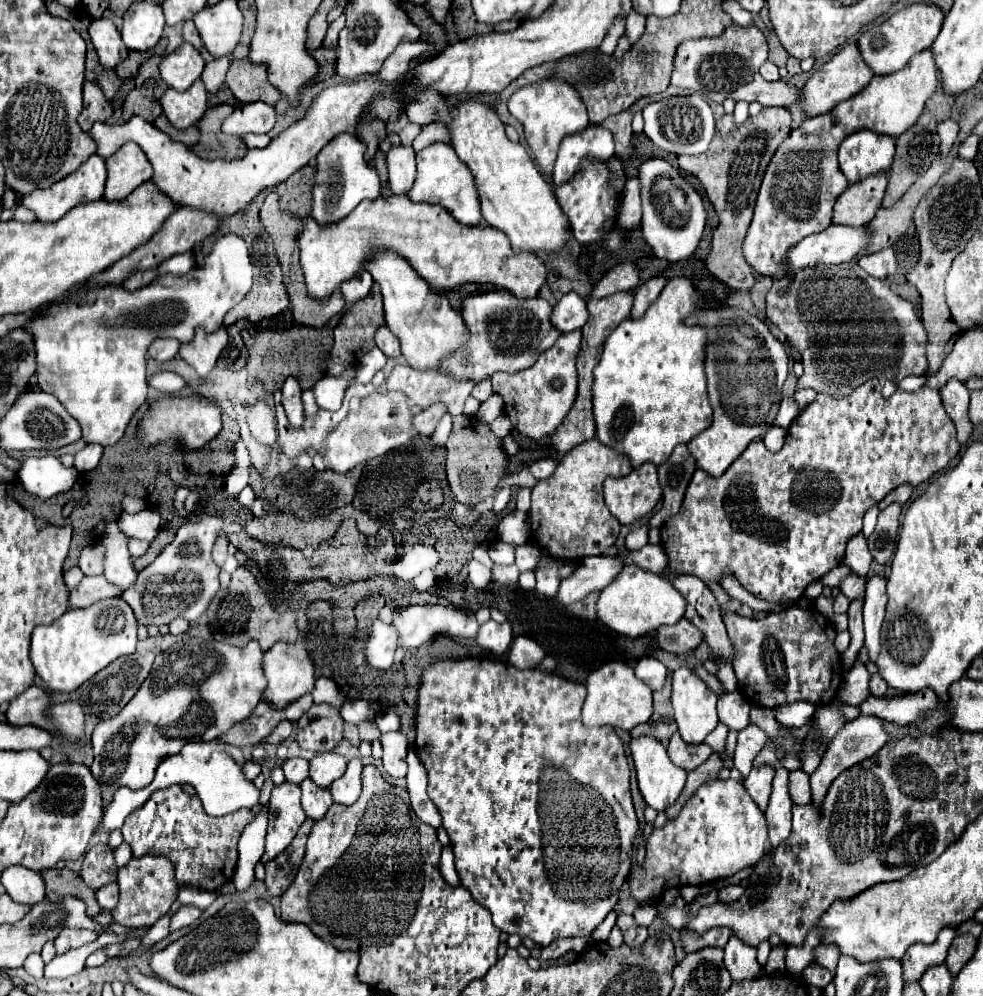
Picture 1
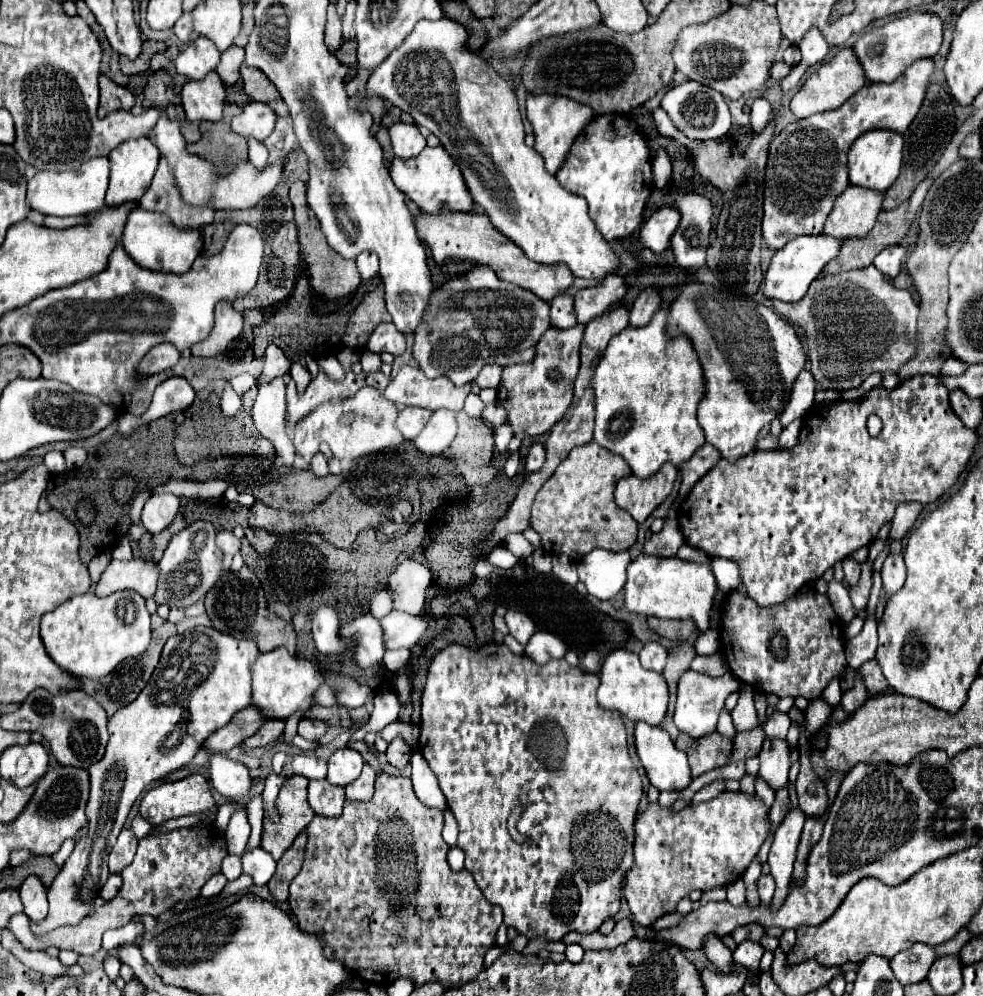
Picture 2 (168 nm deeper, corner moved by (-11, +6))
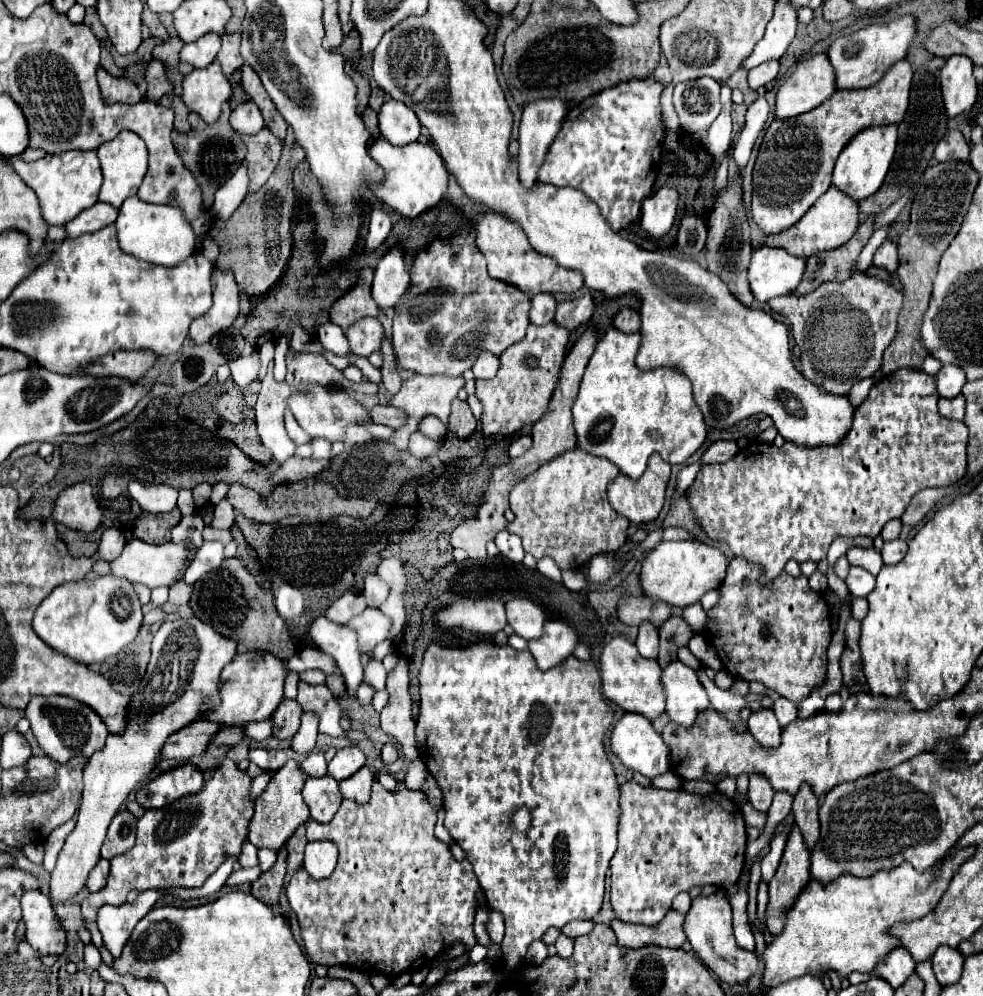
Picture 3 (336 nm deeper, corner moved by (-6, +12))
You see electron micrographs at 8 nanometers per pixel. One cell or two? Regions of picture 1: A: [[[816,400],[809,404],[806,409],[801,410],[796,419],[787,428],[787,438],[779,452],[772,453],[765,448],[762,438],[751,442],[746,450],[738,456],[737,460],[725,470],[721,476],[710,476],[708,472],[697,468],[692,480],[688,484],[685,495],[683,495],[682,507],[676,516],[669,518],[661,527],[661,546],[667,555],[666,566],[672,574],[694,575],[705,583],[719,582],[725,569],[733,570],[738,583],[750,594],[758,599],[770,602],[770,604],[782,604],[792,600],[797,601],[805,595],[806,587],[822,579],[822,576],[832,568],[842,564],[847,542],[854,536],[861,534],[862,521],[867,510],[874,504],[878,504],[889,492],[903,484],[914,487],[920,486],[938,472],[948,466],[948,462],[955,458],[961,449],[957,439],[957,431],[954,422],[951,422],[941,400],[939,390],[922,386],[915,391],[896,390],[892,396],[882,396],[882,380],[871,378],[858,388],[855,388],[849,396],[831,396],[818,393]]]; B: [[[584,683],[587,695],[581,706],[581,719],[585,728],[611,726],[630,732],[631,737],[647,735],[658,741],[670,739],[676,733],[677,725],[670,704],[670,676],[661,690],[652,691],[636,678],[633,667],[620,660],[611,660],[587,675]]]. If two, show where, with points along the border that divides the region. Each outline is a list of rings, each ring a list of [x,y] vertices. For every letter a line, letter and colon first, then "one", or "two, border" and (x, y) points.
A: one
B: two, border (653, 691), (652, 713), (649, 719), (637, 725), (630, 732)

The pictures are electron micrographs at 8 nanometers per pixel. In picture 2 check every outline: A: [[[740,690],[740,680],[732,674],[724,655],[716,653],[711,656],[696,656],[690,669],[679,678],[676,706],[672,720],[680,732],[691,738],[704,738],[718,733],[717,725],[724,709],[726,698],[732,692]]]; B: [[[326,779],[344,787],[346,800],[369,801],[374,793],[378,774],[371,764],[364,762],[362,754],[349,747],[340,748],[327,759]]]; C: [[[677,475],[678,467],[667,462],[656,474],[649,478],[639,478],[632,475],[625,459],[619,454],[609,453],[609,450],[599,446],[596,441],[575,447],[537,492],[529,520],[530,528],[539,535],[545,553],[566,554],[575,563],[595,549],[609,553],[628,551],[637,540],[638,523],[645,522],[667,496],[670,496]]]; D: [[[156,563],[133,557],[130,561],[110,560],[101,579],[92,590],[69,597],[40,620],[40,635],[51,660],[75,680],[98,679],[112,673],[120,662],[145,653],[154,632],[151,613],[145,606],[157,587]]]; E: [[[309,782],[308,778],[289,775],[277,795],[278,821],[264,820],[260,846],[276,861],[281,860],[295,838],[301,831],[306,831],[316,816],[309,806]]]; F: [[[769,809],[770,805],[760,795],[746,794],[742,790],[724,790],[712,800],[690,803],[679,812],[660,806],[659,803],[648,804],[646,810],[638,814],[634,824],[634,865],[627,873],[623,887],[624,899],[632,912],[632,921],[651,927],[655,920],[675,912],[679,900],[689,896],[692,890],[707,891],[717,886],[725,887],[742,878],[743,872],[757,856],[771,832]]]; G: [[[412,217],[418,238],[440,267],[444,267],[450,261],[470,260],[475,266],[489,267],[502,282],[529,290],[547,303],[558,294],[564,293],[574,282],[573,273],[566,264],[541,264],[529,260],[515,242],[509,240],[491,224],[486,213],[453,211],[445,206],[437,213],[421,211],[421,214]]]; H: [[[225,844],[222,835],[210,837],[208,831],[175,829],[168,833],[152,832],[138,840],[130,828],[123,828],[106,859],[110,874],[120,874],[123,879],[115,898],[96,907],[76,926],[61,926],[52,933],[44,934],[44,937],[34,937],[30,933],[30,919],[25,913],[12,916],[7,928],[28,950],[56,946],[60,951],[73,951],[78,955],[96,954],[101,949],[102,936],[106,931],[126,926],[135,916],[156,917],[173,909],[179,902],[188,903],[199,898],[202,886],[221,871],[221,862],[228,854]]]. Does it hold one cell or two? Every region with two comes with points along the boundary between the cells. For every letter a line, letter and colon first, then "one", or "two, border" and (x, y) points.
A: two, border (689, 669), (695, 669), (711, 676), (723, 675), (729, 671)
B: two, border (364, 762), (360, 773), (343, 786)
C: two, border (631, 475), (623, 477), (615, 485), (613, 497), (614, 501), (638, 522)
D: two, border (92, 589), (99, 596), (108, 595), (119, 590), (133, 590), (146, 598)
E: one
F: one
G: one
H: two, border (138, 840), (132, 860), (120, 873)

